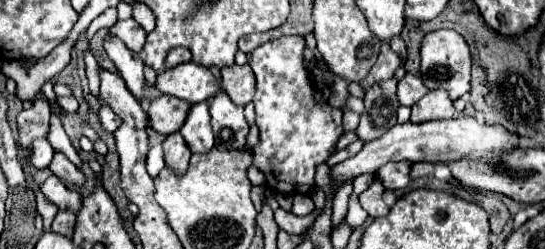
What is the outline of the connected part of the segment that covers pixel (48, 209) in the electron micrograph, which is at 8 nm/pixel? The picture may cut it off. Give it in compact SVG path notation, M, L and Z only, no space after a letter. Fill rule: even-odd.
M35 190L35 196L37 196L37 210L43 216L45 232L49 232L51 230L51 222L53 222L53 218L55 218L59 208L53 208L53 204L49 204L49 200L45 200L45 194L41 194L39 190Z

